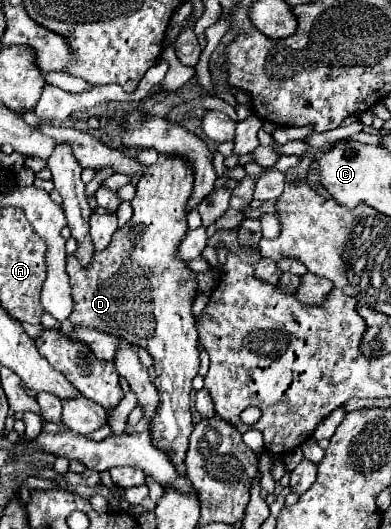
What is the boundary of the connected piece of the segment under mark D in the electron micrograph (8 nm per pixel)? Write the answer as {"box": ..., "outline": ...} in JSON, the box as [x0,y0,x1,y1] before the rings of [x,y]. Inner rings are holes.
{"box":[67,154,199,476],"outline":[[[171,154],[159,162],[155,162],[139,180],[137,194],[131,202],[133,206],[133,218],[127,226],[119,228],[113,234],[113,242],[109,248],[95,252],[93,266],[89,270],[81,270],[77,266],[77,258],[67,256],[67,274],[71,278],[73,288],[73,302],[75,310],[69,318],[69,322],[93,326],[97,330],[103,330],[107,334],[113,334],[137,348],[145,348],[153,358],[153,368],[157,372],[155,388],[159,392],[159,404],[155,410],[155,416],[151,420],[151,444],[159,450],[165,450],[165,454],[173,454],[171,464],[175,466],[179,476],[185,476],[185,452],[189,444],[189,436],[193,432],[193,416],[191,416],[191,380],[197,376],[199,370],[199,344],[197,344],[197,328],[195,318],[191,312],[193,306],[193,294],[197,292],[197,280],[193,278],[195,272],[191,272],[185,262],[175,258],[175,250],[183,236],[187,234],[187,212],[185,202],[189,200],[189,194],[193,190],[193,168],[185,158],[179,154]]]}

